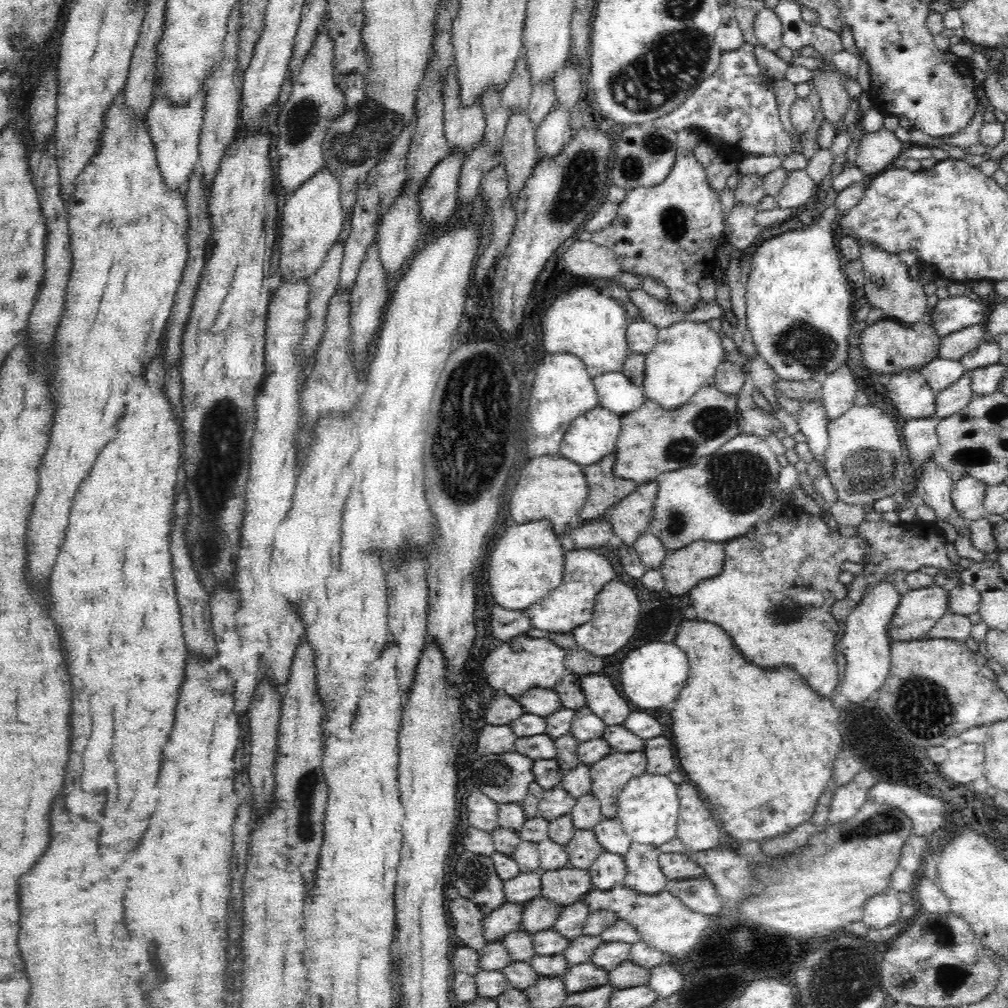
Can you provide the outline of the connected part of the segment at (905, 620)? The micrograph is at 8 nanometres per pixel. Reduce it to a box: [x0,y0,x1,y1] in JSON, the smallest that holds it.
[888,585,948,641]

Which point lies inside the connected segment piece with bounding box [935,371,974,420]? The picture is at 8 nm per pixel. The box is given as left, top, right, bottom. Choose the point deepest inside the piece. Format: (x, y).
(958, 396)

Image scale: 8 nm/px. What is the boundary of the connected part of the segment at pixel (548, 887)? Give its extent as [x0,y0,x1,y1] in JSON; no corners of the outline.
[541,866,593,906]

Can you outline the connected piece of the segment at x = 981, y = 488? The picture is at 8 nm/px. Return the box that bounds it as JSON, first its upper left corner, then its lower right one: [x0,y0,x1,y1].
[951,476,988,522]

